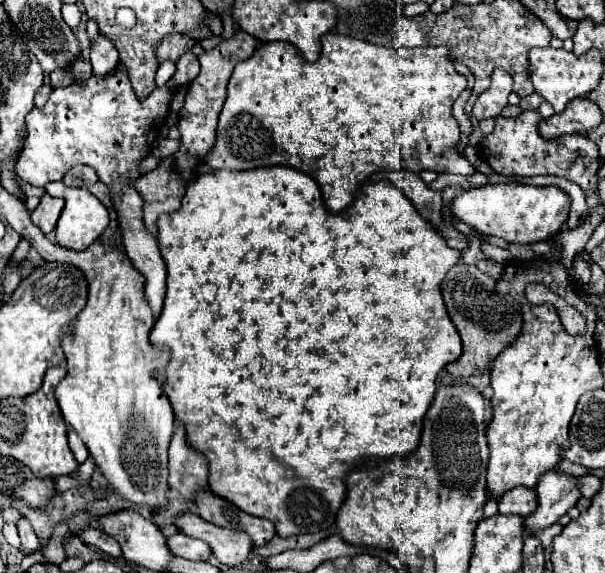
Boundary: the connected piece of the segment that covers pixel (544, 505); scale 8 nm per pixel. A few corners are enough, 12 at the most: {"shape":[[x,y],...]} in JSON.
{"shape":[[550,470],[536,486],[538,508],[524,518],[534,534],[558,522],[580,492],[576,476]]}

